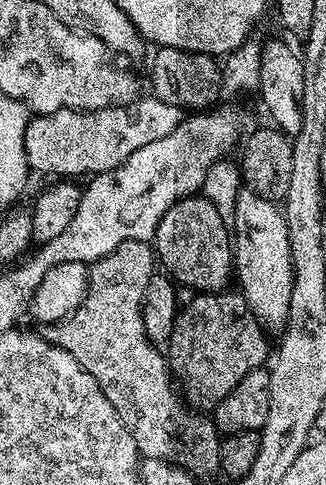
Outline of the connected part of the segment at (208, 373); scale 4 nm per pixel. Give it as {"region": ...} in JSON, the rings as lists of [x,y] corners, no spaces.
{"region":[[[226,289],[216,293],[197,293],[189,304],[180,308],[173,332],[167,344],[169,369],[179,380],[183,398],[190,407],[201,413],[212,412],[247,377],[249,371],[256,371],[266,366],[265,358],[269,355],[269,343],[265,340],[267,331],[261,326],[255,313],[241,293]]]}

